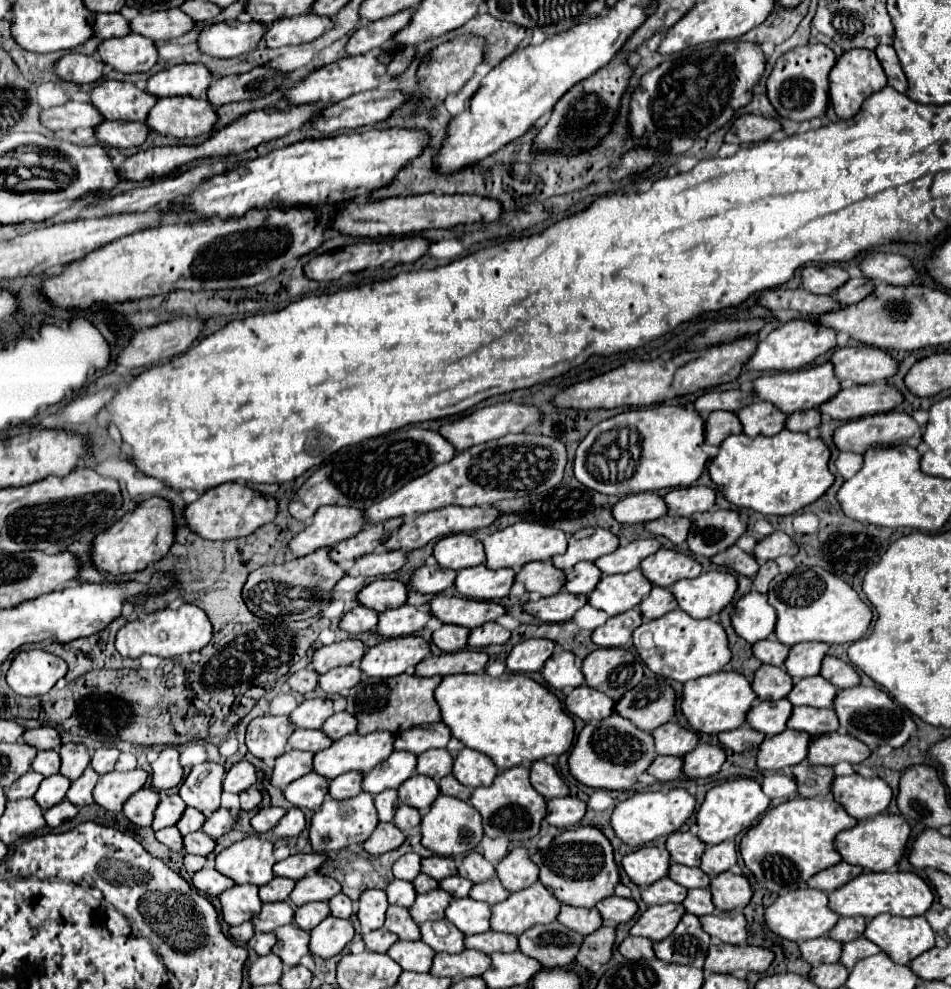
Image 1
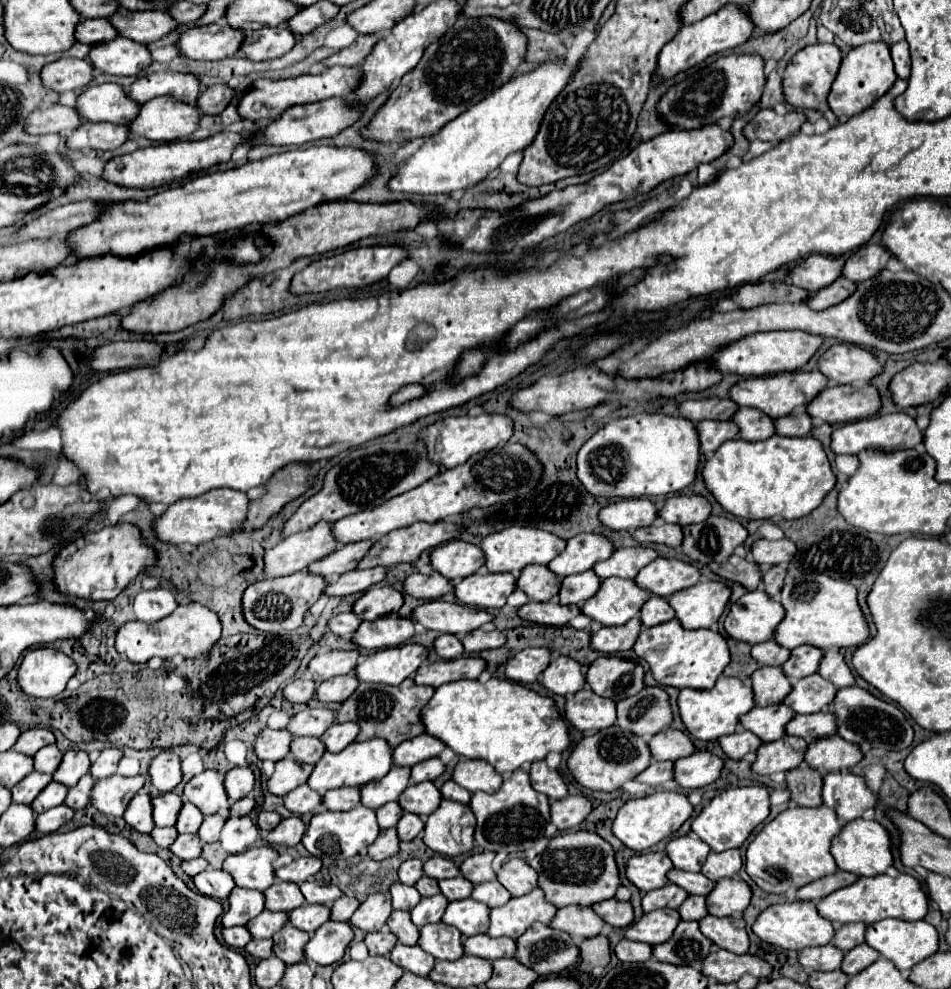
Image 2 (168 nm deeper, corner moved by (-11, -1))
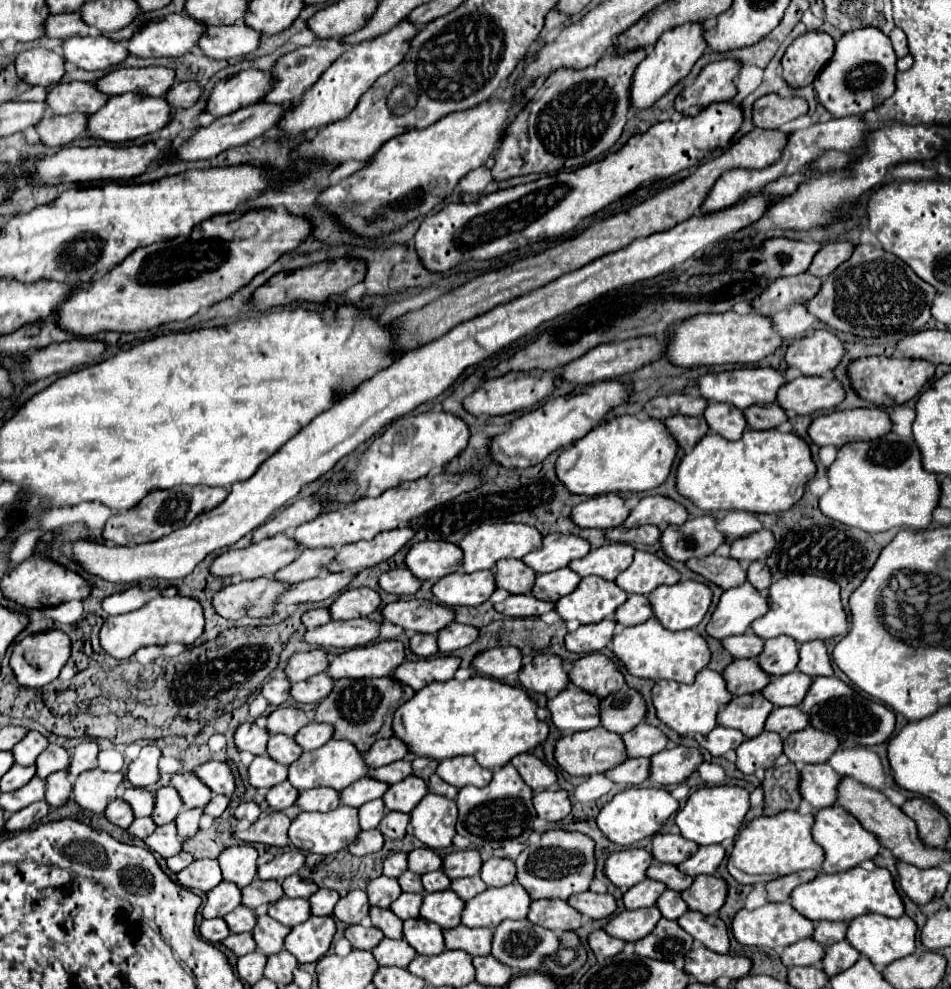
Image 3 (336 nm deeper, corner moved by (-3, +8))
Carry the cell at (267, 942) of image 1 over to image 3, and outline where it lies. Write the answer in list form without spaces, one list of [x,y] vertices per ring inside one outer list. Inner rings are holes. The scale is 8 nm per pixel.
[[[230,934],[228,938],[222,940],[222,944],[232,950],[236,956],[244,956],[244,954],[250,954],[254,952],[256,948],[256,942],[252,938],[252,934]]]

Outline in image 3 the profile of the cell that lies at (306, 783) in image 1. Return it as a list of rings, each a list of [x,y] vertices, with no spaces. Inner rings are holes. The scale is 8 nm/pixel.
[[[282,782],[278,786],[272,786],[268,790],[266,798],[268,798],[266,802],[272,810],[284,810],[288,806],[294,806],[294,802],[298,798],[298,790],[294,786],[290,786],[288,782]]]

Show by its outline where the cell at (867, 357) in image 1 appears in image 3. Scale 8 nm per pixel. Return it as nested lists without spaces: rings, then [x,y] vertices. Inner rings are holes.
[[[814,330],[812,334],[794,340],[784,354],[787,381],[798,376],[820,376],[838,366],[844,356],[844,346],[838,336],[828,330]]]

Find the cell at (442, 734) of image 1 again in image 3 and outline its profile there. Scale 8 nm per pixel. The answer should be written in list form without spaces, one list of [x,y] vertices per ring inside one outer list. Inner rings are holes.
[[[392,736],[386,740],[376,740],[372,744],[372,748],[364,754],[364,762],[370,768],[380,768],[380,766],[386,766],[390,762],[402,760],[406,754],[408,754],[408,748],[404,746],[404,742]]]

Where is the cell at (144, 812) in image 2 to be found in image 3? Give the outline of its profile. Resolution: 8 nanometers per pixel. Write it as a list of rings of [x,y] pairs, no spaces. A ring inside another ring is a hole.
[[[116,798],[112,804],[108,804],[106,810],[104,810],[104,816],[106,816],[112,824],[116,824],[118,828],[124,828],[124,830],[126,830],[126,828],[132,824],[132,820],[134,820],[132,810],[128,808],[128,804],[126,804],[122,798]]]

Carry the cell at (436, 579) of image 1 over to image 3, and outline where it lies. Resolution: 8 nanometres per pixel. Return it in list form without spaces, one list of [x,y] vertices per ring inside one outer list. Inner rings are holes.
[[[396,568],[396,570],[384,572],[380,576],[378,584],[384,592],[398,594],[398,596],[412,596],[420,588],[420,582],[416,580],[416,576],[412,572],[408,572],[408,568]]]

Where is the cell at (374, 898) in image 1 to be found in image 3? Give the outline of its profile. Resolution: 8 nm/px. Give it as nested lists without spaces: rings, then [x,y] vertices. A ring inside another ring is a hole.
[[[352,890],[344,898],[338,900],[334,908],[334,916],[346,924],[360,924],[364,916],[368,916],[370,904],[364,890]]]

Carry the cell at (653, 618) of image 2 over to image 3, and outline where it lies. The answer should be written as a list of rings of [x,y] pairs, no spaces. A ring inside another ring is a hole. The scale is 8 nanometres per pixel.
[[[636,594],[630,596],[620,606],[620,610],[616,610],[616,614],[614,614],[614,620],[620,626],[636,626],[636,624],[646,622],[648,618],[652,618],[650,602],[646,596],[636,596]]]

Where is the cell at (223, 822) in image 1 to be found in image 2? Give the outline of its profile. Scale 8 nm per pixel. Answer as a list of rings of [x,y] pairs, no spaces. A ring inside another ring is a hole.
[[[210,815],[204,819],[200,831],[198,831],[198,837],[202,839],[202,843],[214,843],[220,839],[220,831],[224,827],[226,819],[222,815]]]

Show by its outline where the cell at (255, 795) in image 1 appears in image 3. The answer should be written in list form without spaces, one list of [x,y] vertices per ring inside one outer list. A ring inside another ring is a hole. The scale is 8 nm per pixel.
[[[212,796],[212,800],[210,800],[210,802],[208,802],[208,806],[204,808],[204,814],[212,816],[212,818],[218,818],[218,816],[226,810],[228,802],[230,802],[230,798],[228,798],[228,796]]]

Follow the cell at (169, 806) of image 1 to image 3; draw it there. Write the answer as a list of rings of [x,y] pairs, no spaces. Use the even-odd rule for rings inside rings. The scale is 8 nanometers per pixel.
[[[130,786],[122,792],[122,798],[124,798],[124,802],[130,804],[134,818],[142,818],[142,816],[152,814],[152,806],[154,806],[154,794],[152,792],[148,792],[144,788]]]

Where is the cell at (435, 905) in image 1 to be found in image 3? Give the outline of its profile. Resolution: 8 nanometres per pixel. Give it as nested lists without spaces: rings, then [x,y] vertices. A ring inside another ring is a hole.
[[[400,894],[398,900],[392,902],[392,912],[400,918],[400,920],[408,920],[408,918],[418,918],[420,916],[420,906],[422,906],[422,894]]]

